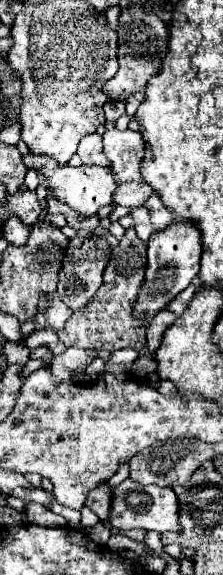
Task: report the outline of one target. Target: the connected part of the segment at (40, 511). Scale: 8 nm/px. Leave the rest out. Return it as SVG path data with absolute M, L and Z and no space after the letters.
M27 503L25 515L27 515L27 521L35 525L45 525L45 527L65 527L67 525L67 521L61 515L55 515L53 511L37 503Z

